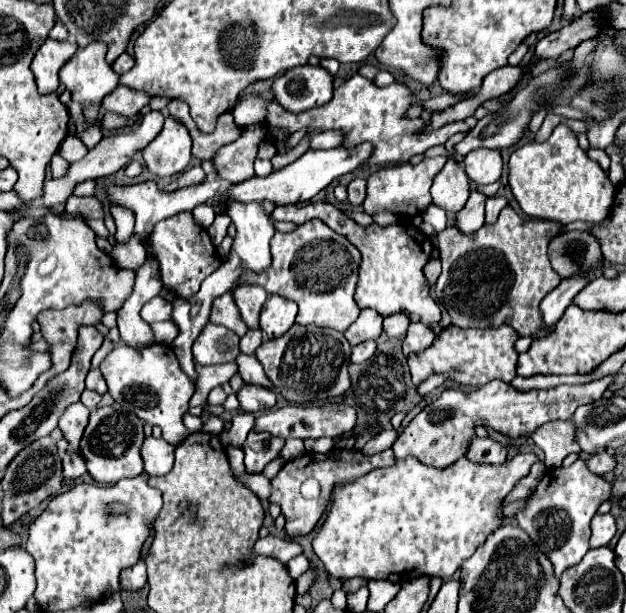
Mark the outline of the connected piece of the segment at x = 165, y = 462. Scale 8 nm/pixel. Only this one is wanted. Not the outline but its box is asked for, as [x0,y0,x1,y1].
[142,437,174,475]

